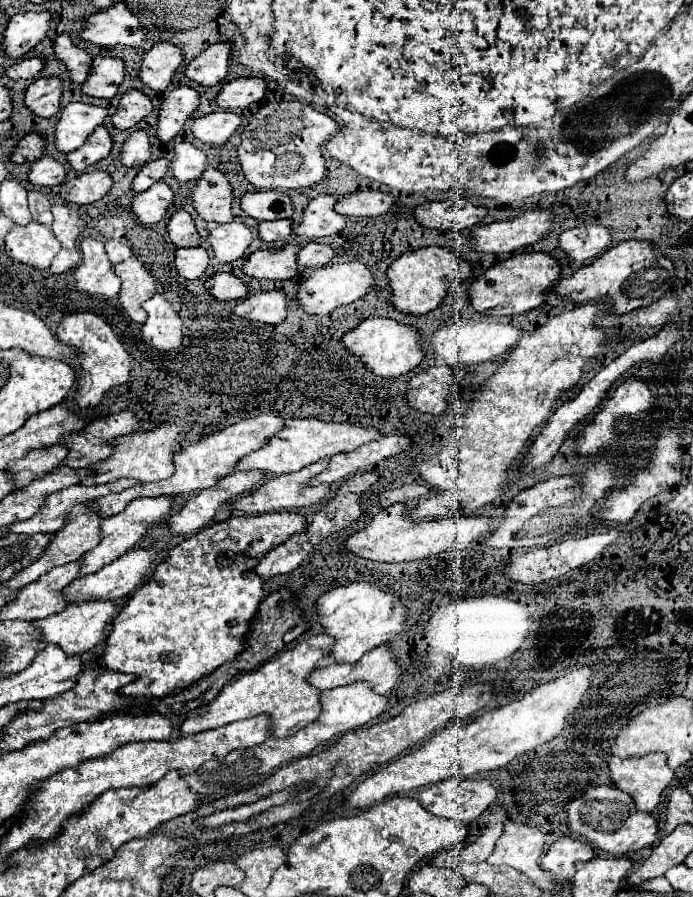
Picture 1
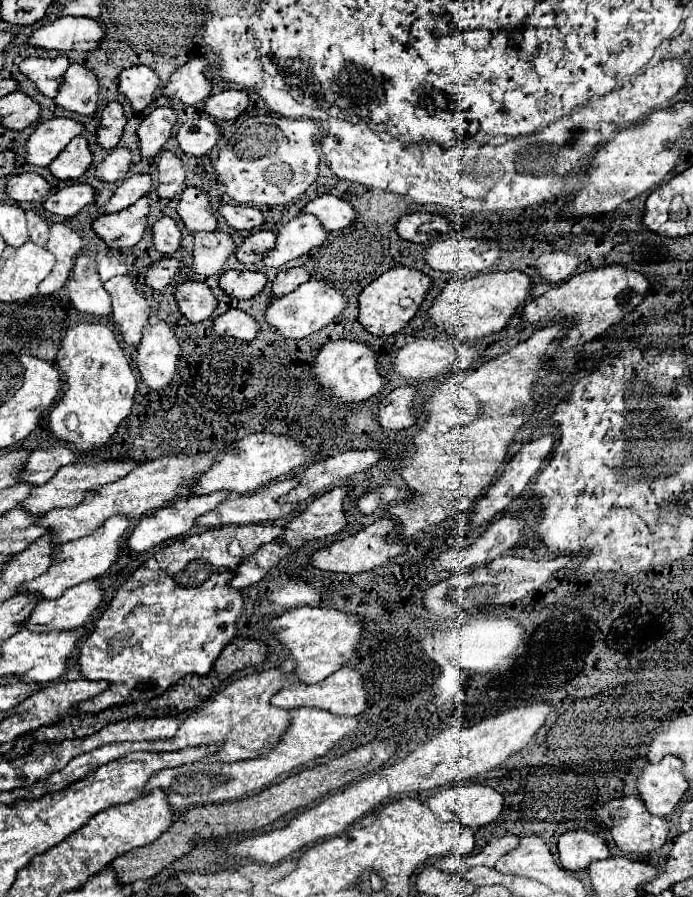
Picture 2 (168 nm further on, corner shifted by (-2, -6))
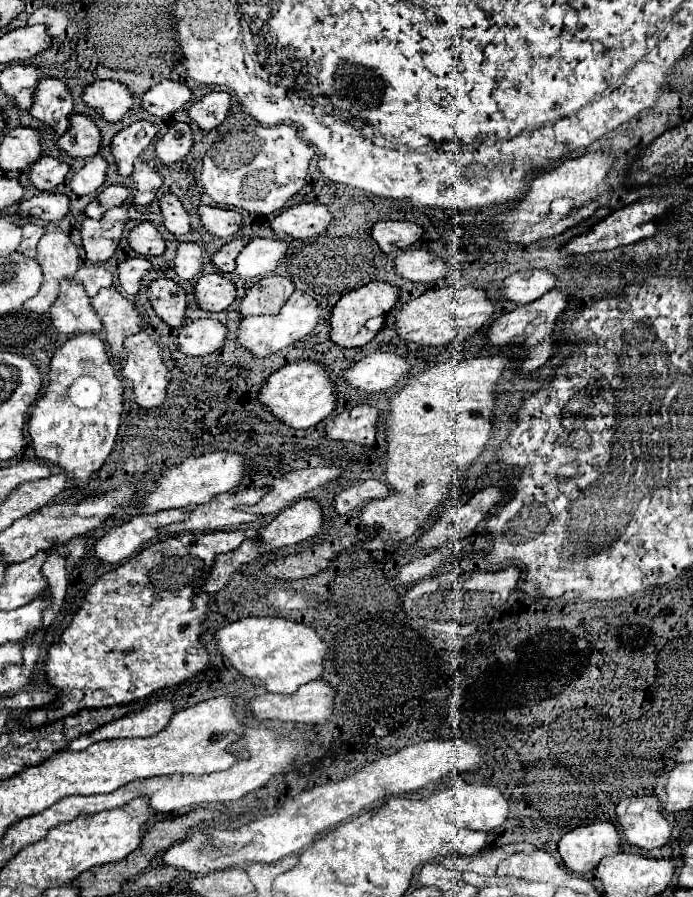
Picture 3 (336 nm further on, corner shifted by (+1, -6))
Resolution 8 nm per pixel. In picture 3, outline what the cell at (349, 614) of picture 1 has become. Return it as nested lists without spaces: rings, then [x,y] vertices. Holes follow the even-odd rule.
[[[243,618],[223,626],[215,634],[217,650],[245,678],[257,680],[261,688],[275,694],[293,694],[297,686],[319,680],[327,644],[307,624],[285,618]]]

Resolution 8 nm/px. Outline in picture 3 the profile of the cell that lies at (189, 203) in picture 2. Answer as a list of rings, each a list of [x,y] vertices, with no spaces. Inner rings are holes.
[[[163,194],[159,198],[159,208],[163,214],[163,224],[171,234],[179,236],[189,232],[189,214],[173,194]]]

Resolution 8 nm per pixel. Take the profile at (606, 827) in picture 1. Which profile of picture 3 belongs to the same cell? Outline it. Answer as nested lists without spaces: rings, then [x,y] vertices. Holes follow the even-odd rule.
[[[655,796],[631,798],[619,804],[619,824],[629,844],[653,850],[671,840],[671,824],[663,816],[661,802]]]

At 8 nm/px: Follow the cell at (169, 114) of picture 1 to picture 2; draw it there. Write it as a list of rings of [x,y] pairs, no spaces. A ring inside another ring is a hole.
[[[162,106],[162,108],[156,108],[154,112],[150,112],[142,120],[142,124],[138,128],[138,138],[140,138],[140,152],[144,158],[154,158],[160,154],[166,140],[170,138],[176,118],[178,116],[176,116],[174,108]]]

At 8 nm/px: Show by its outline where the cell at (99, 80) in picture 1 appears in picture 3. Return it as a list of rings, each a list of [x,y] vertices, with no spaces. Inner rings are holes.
[[[43,78],[35,86],[35,100],[29,114],[43,124],[51,126],[55,134],[63,134],[69,128],[69,116],[73,110],[73,98],[69,88],[61,80]]]

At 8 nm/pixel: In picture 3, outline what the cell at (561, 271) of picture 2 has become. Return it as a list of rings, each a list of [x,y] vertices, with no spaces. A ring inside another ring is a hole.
[[[545,270],[515,272],[501,282],[503,298],[515,304],[529,304],[555,286],[555,276]]]

